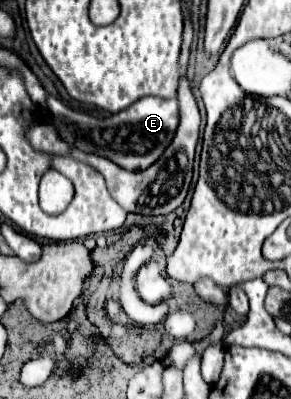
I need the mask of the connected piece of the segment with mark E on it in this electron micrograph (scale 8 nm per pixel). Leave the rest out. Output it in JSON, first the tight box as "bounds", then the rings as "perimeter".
{"bounds":[47,94,179,170],"perimeter":[[[47,94],[47,108],[51,114],[53,126],[57,128],[59,136],[67,144],[71,144],[87,154],[105,156],[125,170],[149,168],[169,146],[171,138],[175,136],[177,124],[179,124],[179,108],[177,108],[175,98],[165,100],[165,98],[157,98],[157,96],[145,96],[145,98],[137,100],[135,104],[127,106],[125,110],[121,110],[113,116],[107,116],[107,118],[95,118],[95,116],[71,110],[69,106],[59,102],[51,94]]]}

